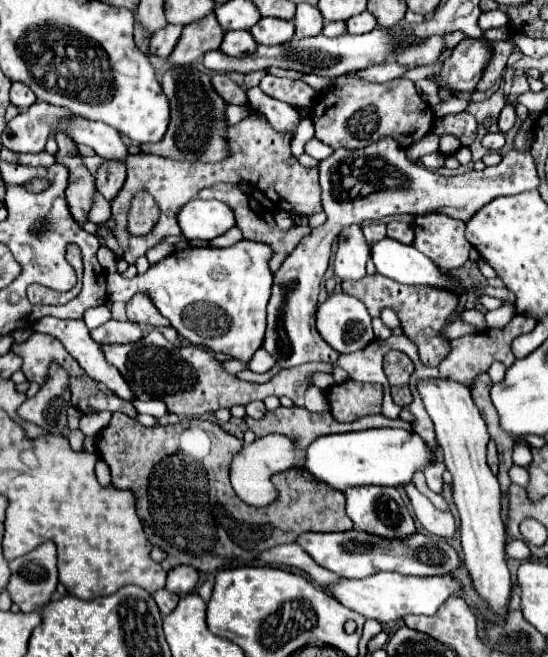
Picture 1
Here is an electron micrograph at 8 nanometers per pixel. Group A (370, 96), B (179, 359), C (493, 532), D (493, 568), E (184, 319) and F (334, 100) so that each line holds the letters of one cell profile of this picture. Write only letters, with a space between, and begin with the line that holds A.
A F
B
C D
E

